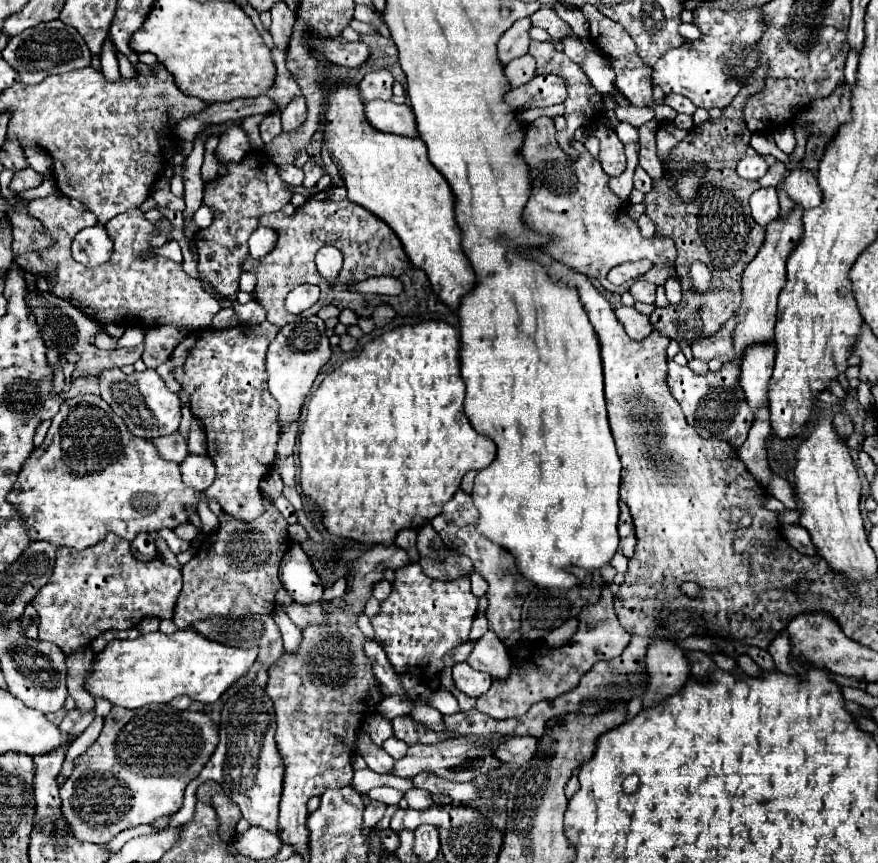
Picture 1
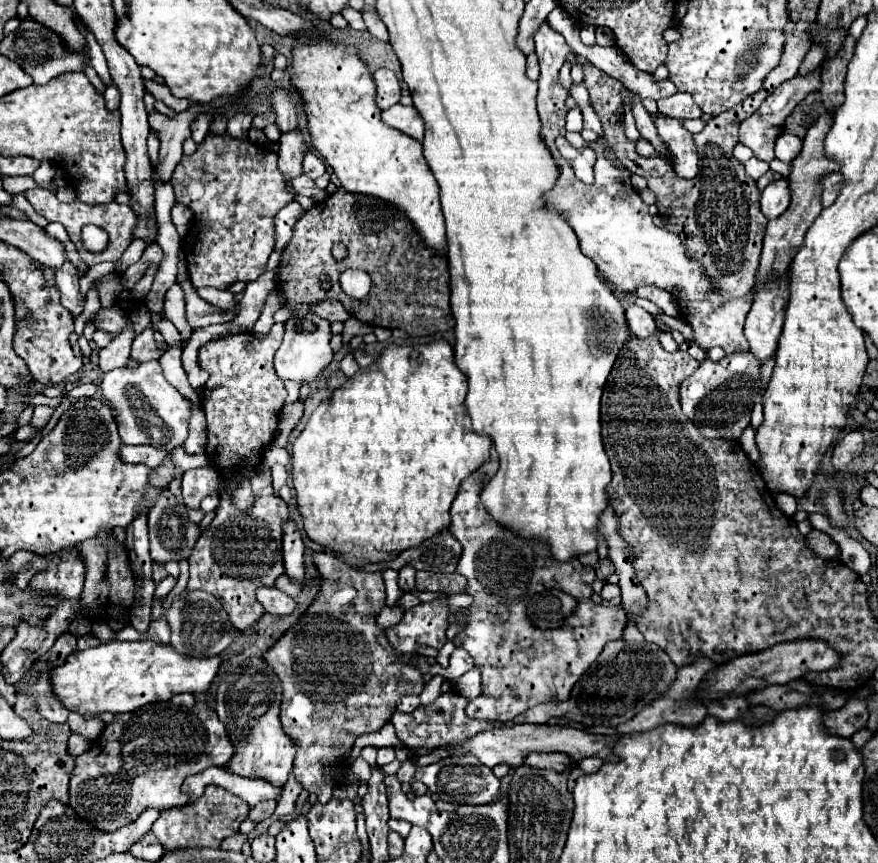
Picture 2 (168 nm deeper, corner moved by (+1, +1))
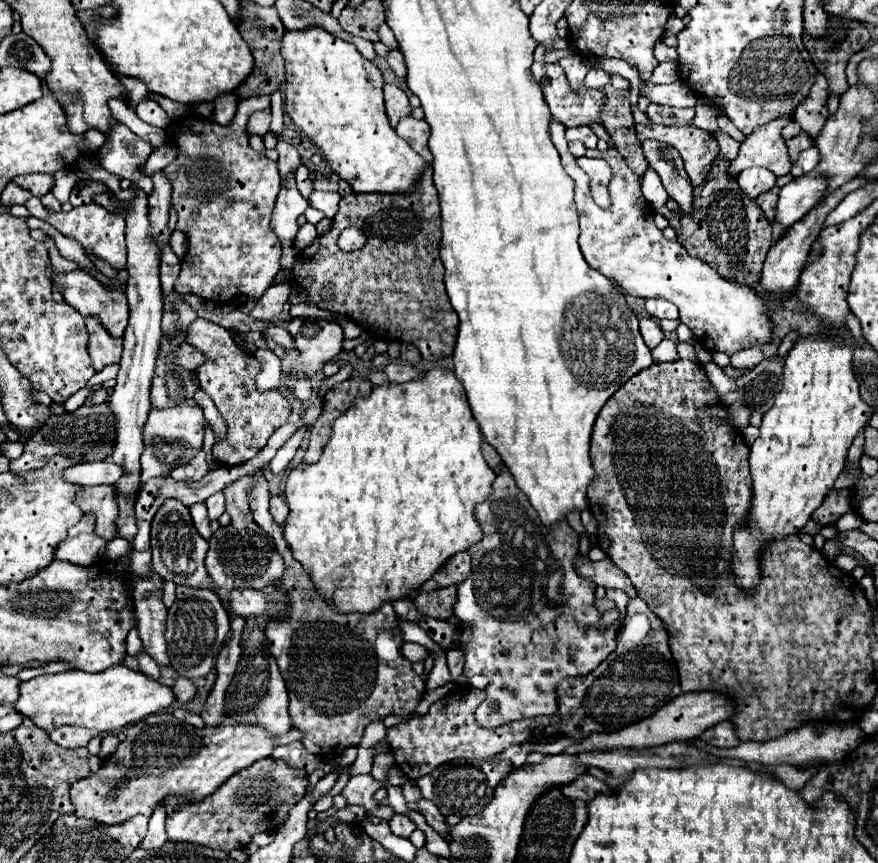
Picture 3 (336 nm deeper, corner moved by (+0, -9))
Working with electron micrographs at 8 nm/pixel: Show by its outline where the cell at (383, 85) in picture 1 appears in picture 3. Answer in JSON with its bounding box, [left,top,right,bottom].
[384,83,412,127]

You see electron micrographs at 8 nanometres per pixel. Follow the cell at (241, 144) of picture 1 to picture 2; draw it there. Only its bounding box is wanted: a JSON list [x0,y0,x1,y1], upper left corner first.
[227,111,255,139]

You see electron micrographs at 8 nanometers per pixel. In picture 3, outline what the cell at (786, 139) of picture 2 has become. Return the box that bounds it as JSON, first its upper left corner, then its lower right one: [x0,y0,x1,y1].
[794,147,818,173]

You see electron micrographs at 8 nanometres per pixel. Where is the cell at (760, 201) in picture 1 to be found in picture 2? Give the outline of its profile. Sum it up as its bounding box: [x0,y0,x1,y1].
[761,179,789,219]

